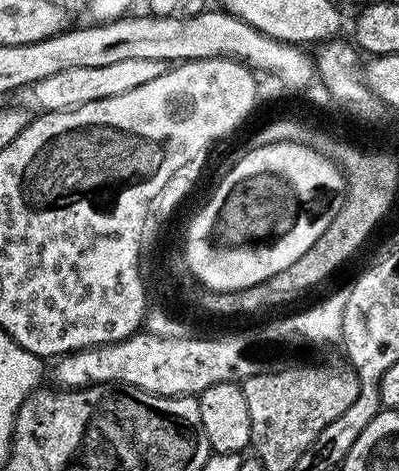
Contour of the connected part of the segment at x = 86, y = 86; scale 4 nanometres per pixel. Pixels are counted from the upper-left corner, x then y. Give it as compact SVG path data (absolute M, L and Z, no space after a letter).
M119 60L115 64L103 64L99 68L67 68L67 72L55 72L55 76L47 76L47 80L39 80L28 91L28 105L37 112L50 110L70 110L83 104L91 104L91 100L103 100L107 96L120 96L123 92L131 92L131 88L139 88L163 76L167 63L163 60Z

